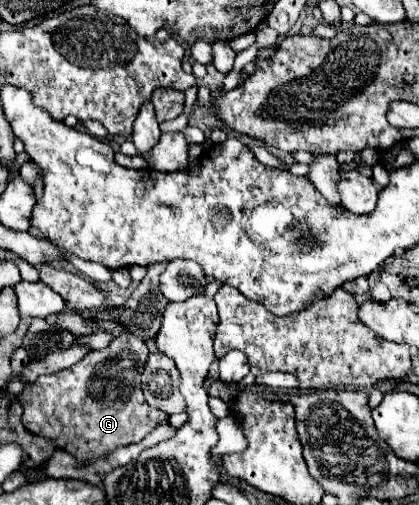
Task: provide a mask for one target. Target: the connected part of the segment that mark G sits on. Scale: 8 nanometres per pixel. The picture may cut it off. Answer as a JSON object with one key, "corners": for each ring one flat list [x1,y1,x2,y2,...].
{"corners":[[131,334,117,336,107,348,91,350,73,368,51,376,39,376,17,396,23,406,23,426,49,438,57,448,71,452,77,460,89,462,115,448,139,442,155,426,167,422,167,414,149,408,139,384,129,392,129,348,147,348]]}

